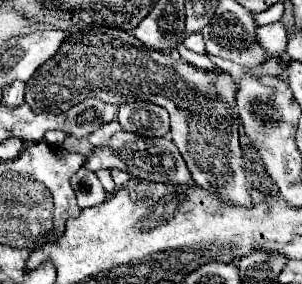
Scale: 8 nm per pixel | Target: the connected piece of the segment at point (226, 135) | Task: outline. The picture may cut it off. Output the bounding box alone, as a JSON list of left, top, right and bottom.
[25,21,252,207]

